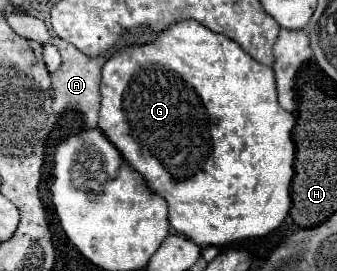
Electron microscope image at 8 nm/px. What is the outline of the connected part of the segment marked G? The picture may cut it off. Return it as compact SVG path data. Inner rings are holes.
M195 19L179 21L169 25L165 31L155 33L155 37L143 45L129 45L117 51L113 57L109 57L101 71L101 119L99 127L107 135L107 139L119 147L121 155L131 163L133 169L137 169L141 175L145 175L149 187L155 193L161 193L165 201L169 203L169 223L177 233L187 235L197 245L227 245L241 239L251 237L263 237L277 229L287 213L289 213L289 187L293 179L293 159L295 159L295 145L291 141L291 129L295 125L295 115L281 109L277 103L277 91L275 91L275 79L273 69L267 65L261 65L259 61L251 59L247 51L239 47L239 43L227 39L225 35L219 35L205 25L201 25Z

